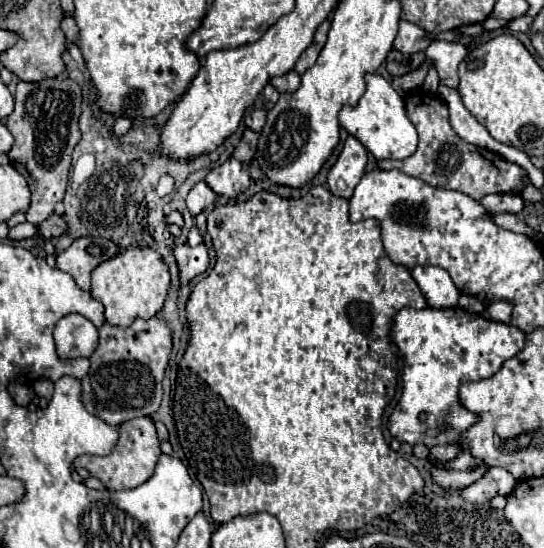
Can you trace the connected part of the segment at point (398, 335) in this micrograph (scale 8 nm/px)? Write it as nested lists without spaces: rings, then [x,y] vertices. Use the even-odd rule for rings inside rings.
[[[401,308],[393,316],[391,324],[391,342],[397,346],[397,354],[403,358],[403,390],[401,398],[389,416],[387,428],[393,438],[399,442],[407,442],[411,446],[425,444],[427,448],[437,444],[455,444],[459,436],[469,430],[477,422],[477,414],[469,412],[461,400],[459,400],[459,386],[465,382],[483,380],[483,376],[493,376],[501,366],[503,360],[509,360],[525,346],[525,332],[515,328],[513,324],[493,322],[489,318],[483,318],[481,314],[471,314],[463,308]],[[441,426],[447,426],[443,432]]]

